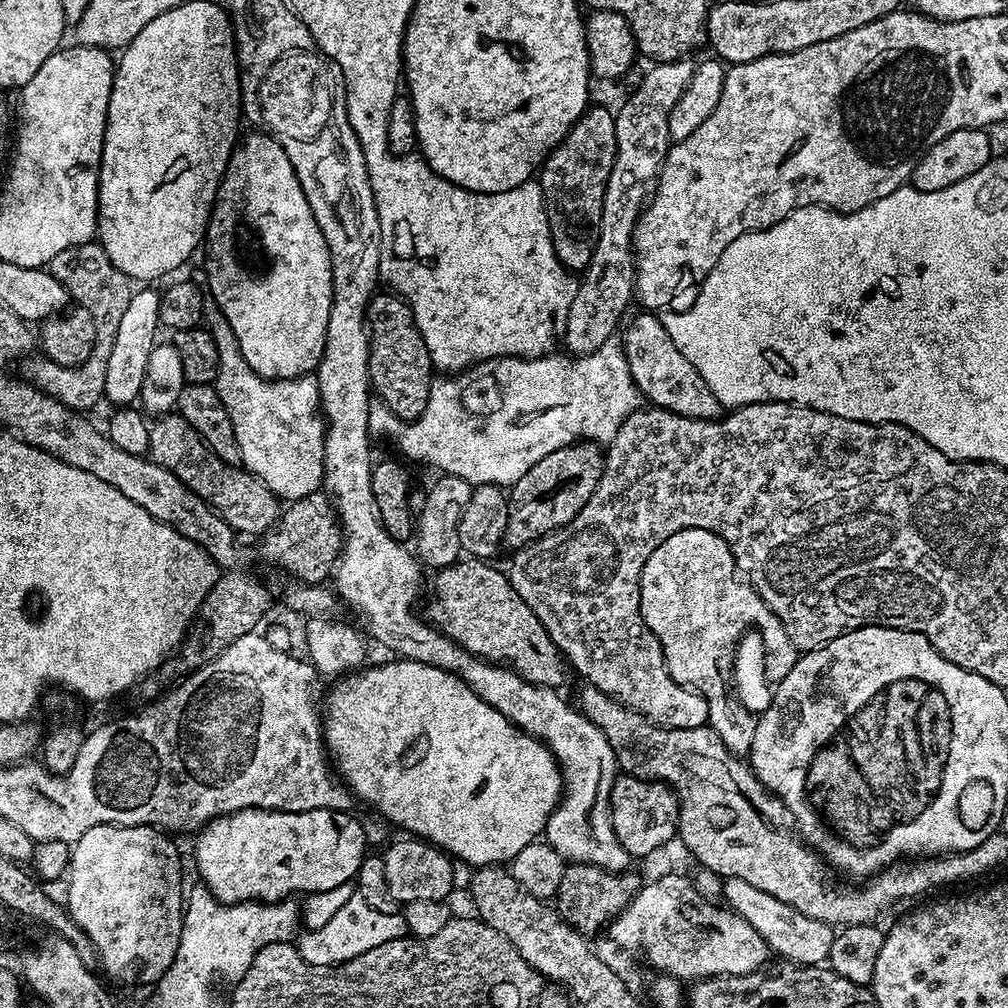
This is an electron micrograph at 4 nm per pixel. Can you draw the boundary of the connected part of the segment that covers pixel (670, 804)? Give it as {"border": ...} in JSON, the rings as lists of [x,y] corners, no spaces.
{"border":[[[627,774],[617,775],[609,798],[614,834],[632,858],[648,856],[663,844],[675,841],[680,826],[680,800],[672,787],[660,780],[643,780]]]}

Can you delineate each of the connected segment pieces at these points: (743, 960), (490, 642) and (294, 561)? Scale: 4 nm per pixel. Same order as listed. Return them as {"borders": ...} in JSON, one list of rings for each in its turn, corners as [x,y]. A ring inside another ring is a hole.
{"borders":[[[[668,872],[657,880],[648,880],[608,924],[606,932],[618,947],[641,952],[657,973],[675,976],[681,982],[707,976],[741,976],[769,963],[770,949],[762,934],[739,914],[717,904],[699,892],[691,875]]],[[[464,558],[448,568],[439,569],[435,573],[436,585],[432,588],[432,601],[428,604],[428,616],[433,628],[449,636],[458,646],[462,646],[471,654],[482,660],[501,666],[507,666],[532,684],[541,684],[544,688],[563,689],[565,657],[560,655],[558,646],[550,638],[550,634],[538,622],[534,610],[522,602],[518,590],[508,581],[507,575],[491,563],[475,558]]],[[[327,491],[311,492],[301,500],[293,499],[292,504],[283,509],[279,520],[271,529],[259,537],[260,556],[293,572],[297,581],[305,584],[319,584],[333,575],[340,559],[340,549],[344,546],[344,534],[340,518],[336,515],[336,505]]]]}

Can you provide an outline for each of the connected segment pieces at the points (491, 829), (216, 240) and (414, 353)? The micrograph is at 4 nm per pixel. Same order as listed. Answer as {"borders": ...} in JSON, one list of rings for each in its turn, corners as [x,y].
{"borders":[[[[392,658],[389,664],[376,664],[373,668],[365,667],[355,674],[337,679],[333,684],[336,685],[328,696],[328,709],[325,707],[322,712],[324,742],[335,771],[348,785],[348,791],[357,801],[365,800],[370,807],[377,808],[390,823],[405,828],[408,831],[405,833],[426,840],[457,861],[465,860],[476,868],[507,865],[516,857],[518,850],[522,850],[528,844],[537,843],[538,837],[545,831],[547,820],[562,799],[564,778],[560,774],[560,766],[556,763],[552,751],[541,740],[536,740],[510,723],[502,713],[494,710],[494,706],[482,702],[461,676],[417,660]]],[[[252,130],[252,133],[250,133],[250,134],[249,134],[249,136],[248,136],[248,137],[246,137],[246,138],[245,138],[245,140],[244,140],[244,137],[243,137],[243,139],[241,139],[241,140],[240,140],[240,141],[239,141],[239,143],[237,143],[237,145],[236,145],[236,147],[235,147],[235,149],[234,149],[234,151],[233,151],[233,153],[232,153],[232,157],[230,157],[230,158],[229,158],[229,159],[228,159],[228,168],[227,168],[227,169],[226,169],[226,170],[225,170],[225,171],[224,171],[224,177],[222,177],[222,178],[221,178],[221,180],[220,180],[220,189],[218,189],[218,190],[217,190],[217,192],[216,192],[216,203],[215,203],[215,204],[213,204],[213,206],[212,206],[212,214],[211,214],[211,216],[209,216],[209,217],[208,217],[208,230],[207,230],[207,233],[206,233],[206,248],[207,248],[207,244],[208,244],[208,288],[209,288],[209,289],[208,289],[208,288],[207,288],[207,291],[208,291],[208,292],[209,292],[209,293],[210,293],[210,296],[211,296],[211,292],[210,292],[210,291],[212,291],[212,296],[213,296],[213,298],[214,298],[214,299],[216,299],[216,304],[215,304],[215,307],[216,307],[216,308],[217,308],[217,309],[218,309],[218,311],[220,311],[220,313],[222,313],[222,315],[224,315],[224,317],[225,317],[225,318],[226,318],[226,322],[227,322],[227,323],[228,323],[228,325],[230,325],[230,326],[231,326],[231,328],[232,328],[232,329],[233,329],[233,330],[234,330],[234,338],[235,338],[235,339],[236,339],[236,341],[237,341],[237,342],[238,342],[238,346],[239,346],[239,347],[240,347],[240,353],[241,353],[241,354],[242,354],[242,358],[246,358],[246,362],[247,362],[247,363],[248,363],[248,364],[249,364],[249,366],[250,366],[250,367],[252,367],[252,369],[253,369],[253,370],[254,370],[254,371],[255,371],[255,372],[257,372],[257,373],[258,373],[258,375],[260,375],[260,376],[261,376],[261,377],[262,377],[262,378],[266,378],[266,379],[267,379],[267,380],[293,380],[293,379],[294,379],[294,378],[298,378],[298,377],[299,377],[299,376],[307,376],[307,375],[309,375],[309,374],[312,374],[312,373],[315,373],[315,371],[316,371],[316,368],[317,368],[317,367],[318,367],[318,366],[319,366],[319,364],[320,364],[320,359],[321,359],[321,358],[322,358],[322,354],[323,354],[323,353],[324,353],[324,347],[325,347],[325,346],[326,346],[326,326],[327,326],[327,325],[328,325],[328,323],[329,323],[329,322],[330,322],[330,306],[331,306],[331,305],[332,305],[332,263],[331,263],[331,262],[330,262],[330,250],[329,250],[329,249],[328,249],[328,247],[327,247],[327,246],[326,246],[326,238],[322,238],[322,230],[321,230],[321,229],[320,229],[320,227],[319,227],[319,226],[318,226],[318,222],[314,222],[314,214],[313,214],[313,213],[312,213],[312,211],[311,211],[311,210],[310,210],[310,202],[306,202],[306,194],[305,194],[305,193],[304,193],[304,191],[303,191],[303,190],[302,190],[302,186],[301,186],[301,185],[300,185],[300,183],[299,183],[299,182],[298,182],[298,174],[297,174],[297,173],[296,173],[296,171],[295,171],[295,170],[294,170],[294,166],[290,166],[290,158],[286,158],[286,150],[282,150],[282,146],[281,146],[281,145],[280,145],[280,143],[279,143],[279,142],[277,142],[277,140],[276,140],[276,137],[275,137],[275,136],[270,136],[270,135],[268,135],[268,133],[267,133],[267,132],[265,132],[265,131],[263,131],[263,130]]],[[[378,292],[368,304],[370,362],[369,385],[379,401],[405,423],[412,423],[425,412],[434,379],[434,365],[418,330],[413,310],[403,297]]]]}

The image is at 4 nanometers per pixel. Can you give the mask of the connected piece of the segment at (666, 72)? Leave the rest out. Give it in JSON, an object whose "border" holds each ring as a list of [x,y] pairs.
{"border":[[[685,58],[671,60],[665,64],[653,63],[652,68],[649,67],[645,71],[642,86],[631,89],[629,96],[632,97],[621,106],[620,112],[618,108],[615,113],[618,146],[616,147],[614,166],[610,170],[610,182],[606,182],[606,198],[602,198],[602,222],[598,230],[598,246],[594,250],[592,261],[582,273],[582,279],[574,294],[574,302],[570,302],[568,321],[562,337],[563,347],[568,347],[567,351],[573,357],[589,356],[591,352],[598,350],[603,344],[609,343],[615,337],[612,335],[615,334],[616,327],[619,326],[620,319],[623,318],[624,311],[628,308],[628,303],[630,305],[633,303],[636,287],[636,261],[632,247],[632,235],[649,200],[656,193],[656,184],[660,181],[660,171],[664,165],[664,159],[673,143],[670,138],[668,119],[670,118],[670,110],[674,110],[674,102],[678,102],[678,98],[682,98],[692,77],[694,64],[693,61],[690,61],[691,59]]]}

